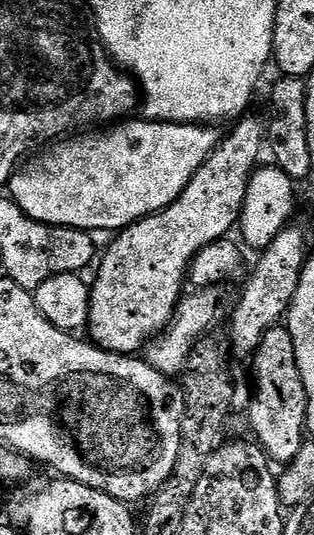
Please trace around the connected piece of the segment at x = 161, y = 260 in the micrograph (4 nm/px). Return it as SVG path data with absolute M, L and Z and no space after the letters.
M242 117L236 123L238 126L234 128L233 135L226 142L224 139L225 154L214 153L189 182L189 187L169 205L168 209L152 218L137 222L127 230L120 231L114 237L117 239L114 240L113 247L106 252L105 259L103 254L100 259L101 271L98 272L97 279L91 282L87 327L88 337L101 349L108 350L111 354L133 356L144 351L158 336L165 334L177 313L177 307L181 305L183 299L181 289L187 286L187 275L194 258L208 246L222 241L228 235L225 233L240 223L247 188L258 169L257 161L261 158L261 149L264 151L267 146L267 130L262 119L260 122L257 118L249 117Z

